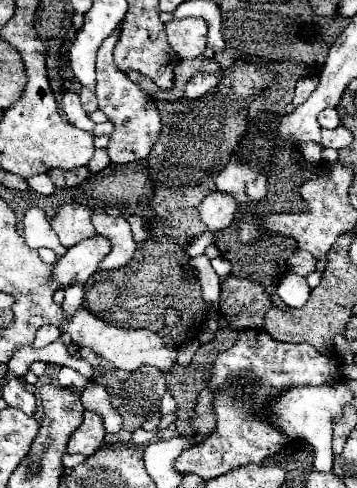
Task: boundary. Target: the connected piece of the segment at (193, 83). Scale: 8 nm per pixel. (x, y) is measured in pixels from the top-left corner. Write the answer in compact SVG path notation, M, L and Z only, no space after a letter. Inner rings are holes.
M206 75L206 77L192 77L186 83L184 99L200 99L200 95L208 95L208 91L214 91L218 85L220 75Z

